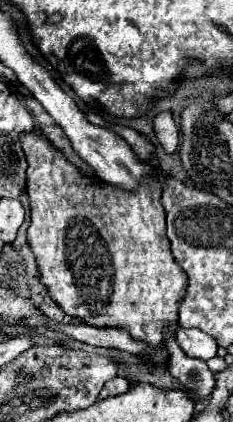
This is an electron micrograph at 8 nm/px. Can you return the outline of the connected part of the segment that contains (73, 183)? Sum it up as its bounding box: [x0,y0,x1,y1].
[21,133,187,347]

